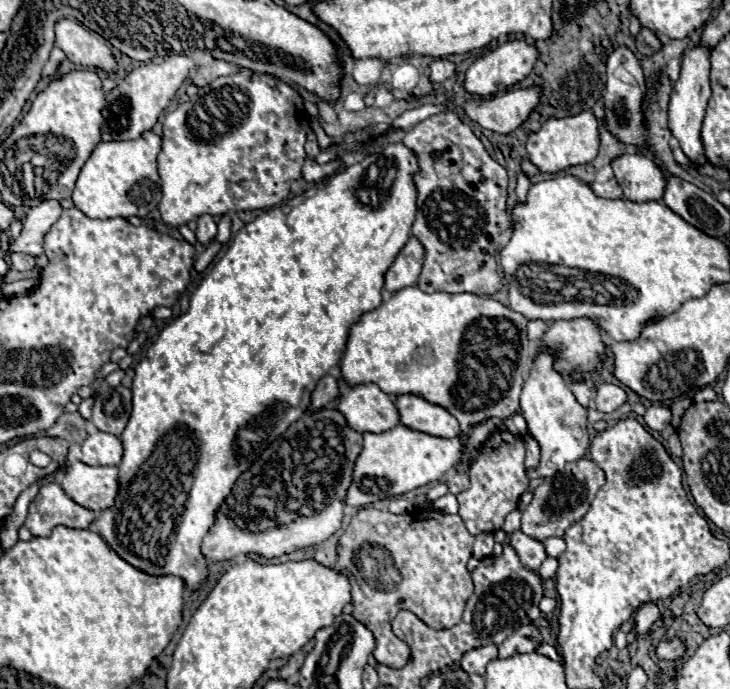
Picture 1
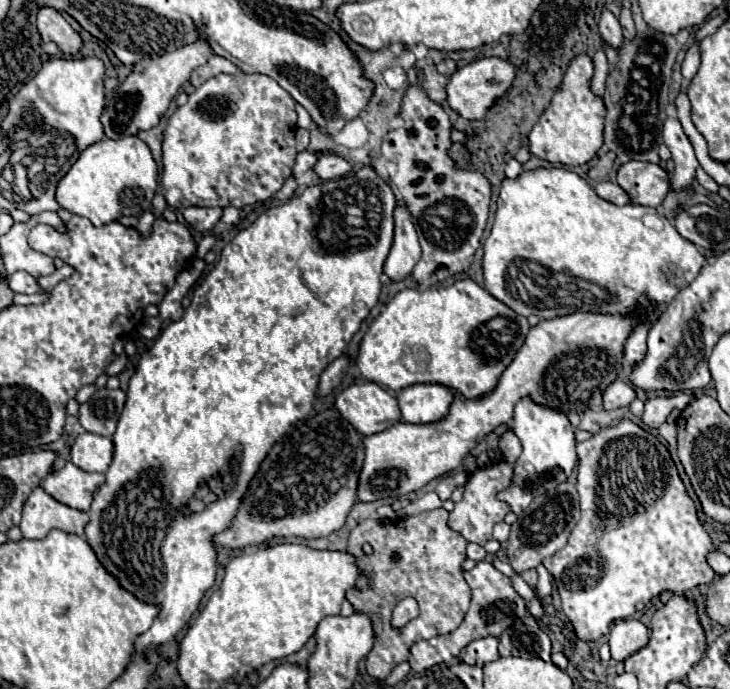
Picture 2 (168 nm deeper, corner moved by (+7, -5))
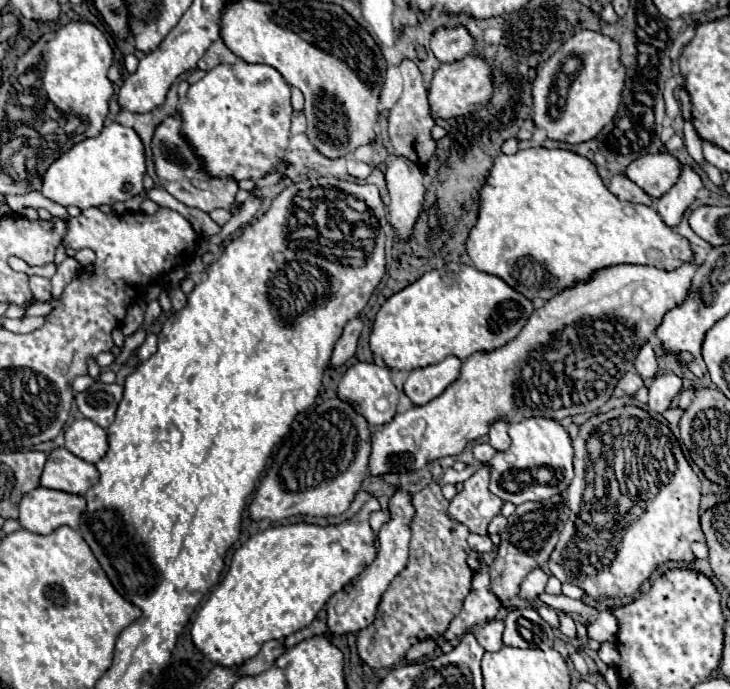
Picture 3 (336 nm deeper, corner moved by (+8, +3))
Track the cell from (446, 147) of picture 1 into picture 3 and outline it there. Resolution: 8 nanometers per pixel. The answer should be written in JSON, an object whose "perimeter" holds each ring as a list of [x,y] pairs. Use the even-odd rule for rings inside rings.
{"perimeter":[[[404,59],[400,63],[400,73],[404,79],[404,91],[402,97],[398,99],[398,103],[392,107],[390,111],[390,127],[388,127],[388,137],[390,137],[390,145],[392,145],[392,155],[394,157],[408,157],[408,161],[416,163],[418,167],[426,167],[430,157],[436,155],[436,141],[432,139],[432,127],[436,125],[436,119],[432,117],[432,109],[430,109],[430,101],[428,101],[428,89],[424,85],[422,73],[418,71],[418,67]]]}

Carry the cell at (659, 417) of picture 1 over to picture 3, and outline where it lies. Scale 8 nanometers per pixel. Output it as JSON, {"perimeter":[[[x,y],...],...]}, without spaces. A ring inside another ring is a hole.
{"perimeter":[[[658,375],[654,377],[648,391],[650,391],[648,409],[654,413],[664,413],[670,401],[682,391],[682,379],[676,375]]]}

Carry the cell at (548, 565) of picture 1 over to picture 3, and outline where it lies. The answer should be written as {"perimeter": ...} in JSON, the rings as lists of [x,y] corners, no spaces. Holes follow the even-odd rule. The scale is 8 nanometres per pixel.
{"perimeter":[[[542,605],[542,607],[538,607],[536,609],[538,613],[540,613],[540,617],[548,623],[548,625],[552,625],[552,627],[558,627],[558,613],[552,609],[552,607],[548,607],[548,605]]]}

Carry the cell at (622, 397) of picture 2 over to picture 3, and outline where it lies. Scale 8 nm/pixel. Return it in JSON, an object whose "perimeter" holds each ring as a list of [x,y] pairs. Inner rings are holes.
{"perimeter":[[[626,373],[626,375],[618,381],[618,385],[616,385],[616,389],[614,389],[614,397],[634,395],[642,385],[644,385],[644,383],[642,383],[642,379],[640,379],[638,373]]]}

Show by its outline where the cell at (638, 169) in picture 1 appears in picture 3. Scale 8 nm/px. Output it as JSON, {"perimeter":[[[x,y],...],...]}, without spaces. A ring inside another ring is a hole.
{"perimeter":[[[670,153],[638,157],[626,169],[626,177],[644,189],[652,199],[662,197],[676,183],[678,175],[680,163]]]}

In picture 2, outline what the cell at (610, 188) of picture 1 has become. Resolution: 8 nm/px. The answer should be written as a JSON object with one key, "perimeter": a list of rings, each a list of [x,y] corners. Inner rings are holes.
{"perimeter":[[[613,181],[597,183],[597,185],[595,185],[595,193],[597,193],[599,197],[615,203],[615,205],[629,205],[629,203],[631,203],[629,195],[627,195],[617,183],[613,183]]]}

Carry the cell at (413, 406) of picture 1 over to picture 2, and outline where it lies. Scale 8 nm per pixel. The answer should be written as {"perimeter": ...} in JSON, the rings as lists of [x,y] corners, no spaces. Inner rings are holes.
{"perimeter":[[[417,383],[399,393],[399,407],[407,423],[433,423],[445,417],[455,391],[441,383]]]}

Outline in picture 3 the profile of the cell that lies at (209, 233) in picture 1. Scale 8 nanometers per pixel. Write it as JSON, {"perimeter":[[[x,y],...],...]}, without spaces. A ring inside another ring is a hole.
{"perimeter":[[[172,115],[164,123],[156,127],[154,139],[152,139],[152,153],[156,163],[156,173],[160,185],[174,195],[180,203],[188,207],[196,207],[204,213],[210,213],[218,207],[230,209],[234,203],[234,195],[238,193],[238,183],[234,179],[212,179],[200,169],[200,159],[192,153],[186,139],[180,135],[180,117]]]}

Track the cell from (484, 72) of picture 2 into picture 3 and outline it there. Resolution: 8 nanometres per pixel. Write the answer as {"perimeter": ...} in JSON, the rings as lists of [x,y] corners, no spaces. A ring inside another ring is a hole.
{"perimeter":[[[468,55],[460,61],[442,65],[434,73],[428,97],[430,97],[434,117],[450,119],[450,117],[458,117],[458,115],[468,115],[476,107],[486,105],[492,97],[492,91],[494,91],[494,79],[492,79],[492,67],[488,65],[488,61],[478,55]]]}

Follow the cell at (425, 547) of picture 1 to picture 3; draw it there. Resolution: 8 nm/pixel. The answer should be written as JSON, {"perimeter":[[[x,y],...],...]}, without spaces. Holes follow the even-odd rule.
{"perimeter":[[[426,485],[422,491],[412,495],[412,505],[416,509],[416,517],[410,525],[410,561],[382,595],[374,623],[356,635],[360,659],[374,669],[396,667],[404,661],[404,653],[416,641],[446,631],[450,621],[460,613],[470,591],[472,569],[466,563],[470,555],[470,547],[466,543],[470,531],[446,515],[448,501],[444,499],[440,485]]]}

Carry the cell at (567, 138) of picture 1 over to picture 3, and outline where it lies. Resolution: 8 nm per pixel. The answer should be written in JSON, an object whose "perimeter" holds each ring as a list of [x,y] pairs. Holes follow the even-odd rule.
{"perimeter":[[[596,31],[572,35],[542,67],[532,85],[534,123],[548,133],[548,139],[562,139],[570,145],[590,141],[616,115],[620,93],[624,89],[624,67],[620,65],[620,47],[614,39]]]}

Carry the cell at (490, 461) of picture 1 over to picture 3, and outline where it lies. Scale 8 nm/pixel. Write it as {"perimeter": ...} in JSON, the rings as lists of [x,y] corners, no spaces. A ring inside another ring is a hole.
{"perimeter":[[[484,465],[464,481],[464,489],[456,493],[448,507],[448,517],[452,517],[452,521],[466,525],[470,533],[478,535],[488,535],[490,519],[502,511],[502,499],[488,489],[490,469],[490,465]]]}

